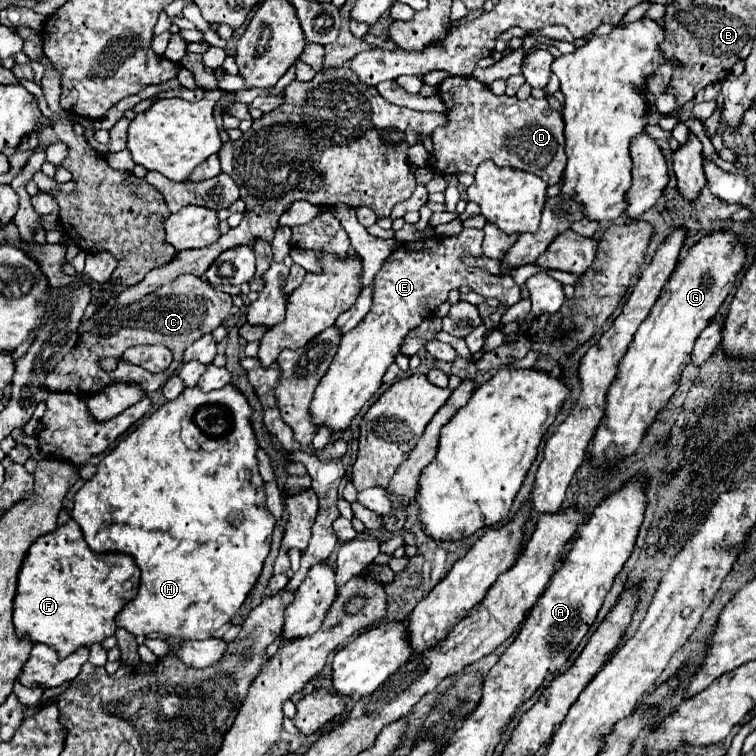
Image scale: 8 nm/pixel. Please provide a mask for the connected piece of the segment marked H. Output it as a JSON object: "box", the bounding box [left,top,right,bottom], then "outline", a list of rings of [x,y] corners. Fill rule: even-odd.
{"box":[72,385,276,641],"outline":[[[226,385],[224,389],[216,389],[216,391],[208,391],[204,393],[200,387],[192,387],[192,389],[184,389],[184,393],[176,399],[176,401],[166,401],[164,405],[158,407],[156,413],[152,413],[148,419],[144,419],[132,433],[128,433],[118,447],[114,447],[98,465],[98,473],[86,481],[82,485],[82,489],[76,493],[74,497],[74,509],[72,509],[72,519],[80,523],[84,539],[88,543],[90,549],[94,549],[96,553],[106,553],[106,551],[118,551],[118,553],[126,553],[132,555],[136,565],[142,571],[142,579],[140,579],[140,589],[136,599],[132,599],[118,615],[116,615],[116,625],[130,631],[132,635],[162,635],[162,637],[174,637],[174,639],[182,639],[182,641],[190,641],[190,639],[208,639],[214,635],[216,629],[220,629],[224,623],[228,623],[240,609],[240,605],[244,603],[244,599],[248,597],[250,589],[254,587],[254,583],[260,577],[264,559],[270,551],[270,541],[272,541],[272,529],[276,525],[274,515],[266,509],[266,491],[264,491],[264,479],[258,473],[258,459],[256,459],[256,451],[258,451],[258,443],[256,443],[256,435],[252,431],[250,425],[250,415],[252,415],[252,407],[248,405],[246,397],[234,387],[234,385]],[[200,409],[210,409],[210,415],[206,417],[206,421],[224,421],[224,437],[234,437],[232,443],[228,445],[220,445],[214,447],[212,451],[206,449],[190,449],[184,441],[182,441],[182,419],[188,415],[188,411],[200,411]]]}

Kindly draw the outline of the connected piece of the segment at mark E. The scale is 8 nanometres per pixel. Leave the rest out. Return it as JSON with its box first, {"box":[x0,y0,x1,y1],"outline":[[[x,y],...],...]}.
{"box":[310,229,520,431],"outline":[[[464,229],[452,237],[434,235],[424,241],[402,243],[396,251],[392,251],[374,277],[372,309],[352,331],[344,333],[336,357],[314,393],[310,411],[314,413],[316,425],[326,423],[332,431],[346,429],[380,389],[386,369],[396,363],[396,355],[400,353],[404,337],[424,319],[432,317],[448,299],[452,289],[468,285],[474,293],[496,299],[504,307],[512,307],[520,301],[520,287],[510,275],[492,275],[486,269],[466,265],[464,257],[468,255],[484,257],[482,229]]]}

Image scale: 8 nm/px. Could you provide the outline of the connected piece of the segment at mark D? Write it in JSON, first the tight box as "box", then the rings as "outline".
{"box":[430,77,566,185],"outline":[[[448,77],[438,85],[438,93],[446,105],[446,113],[450,117],[450,123],[438,131],[432,133],[434,153],[430,159],[430,165],[438,169],[438,173],[460,173],[468,171],[474,173],[476,167],[482,161],[494,161],[500,167],[514,167],[530,173],[538,173],[546,181],[546,185],[556,185],[564,173],[566,167],[566,139],[564,139],[564,123],[562,115],[554,109],[550,109],[546,97],[536,99],[528,97],[526,101],[518,101],[516,97],[508,95],[494,95],[488,85],[476,81],[474,77]]]}

